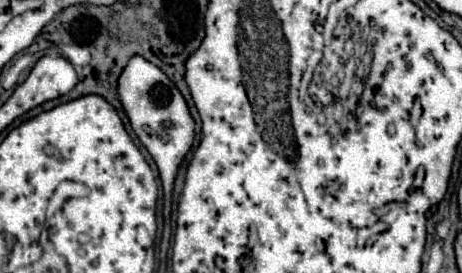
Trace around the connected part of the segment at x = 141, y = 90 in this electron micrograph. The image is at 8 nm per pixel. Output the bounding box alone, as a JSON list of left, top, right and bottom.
[117,55,195,221]

